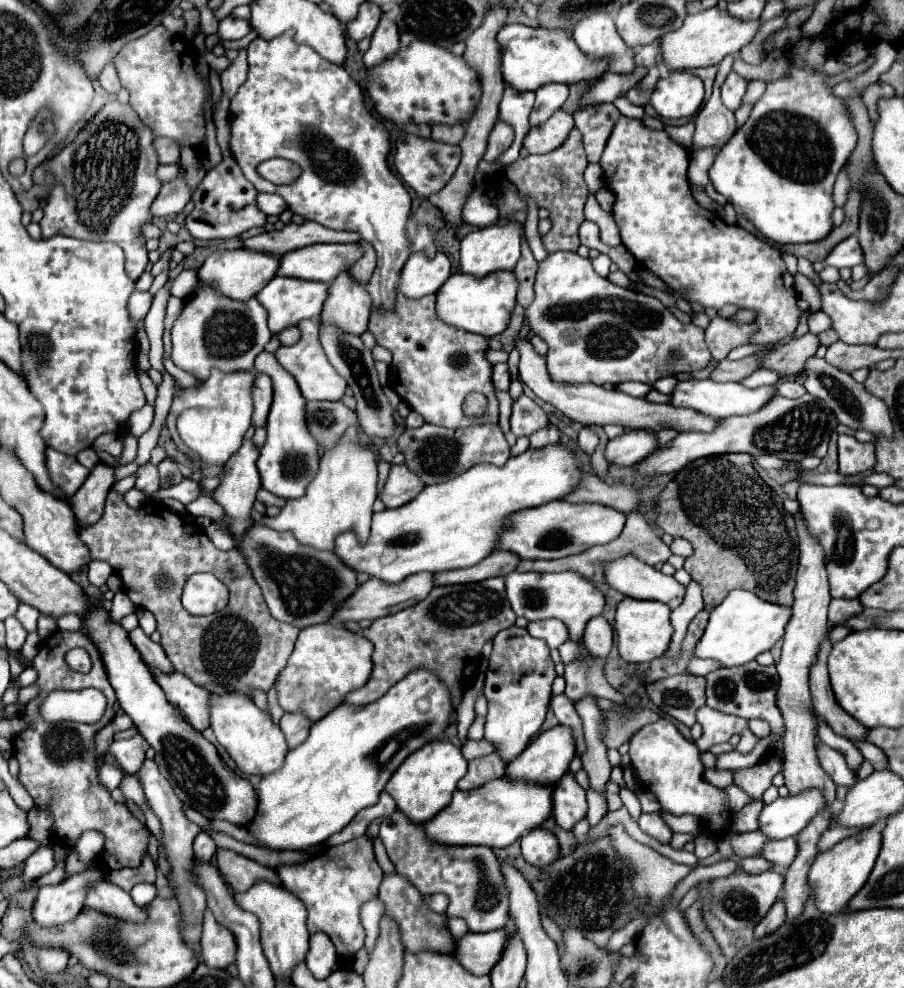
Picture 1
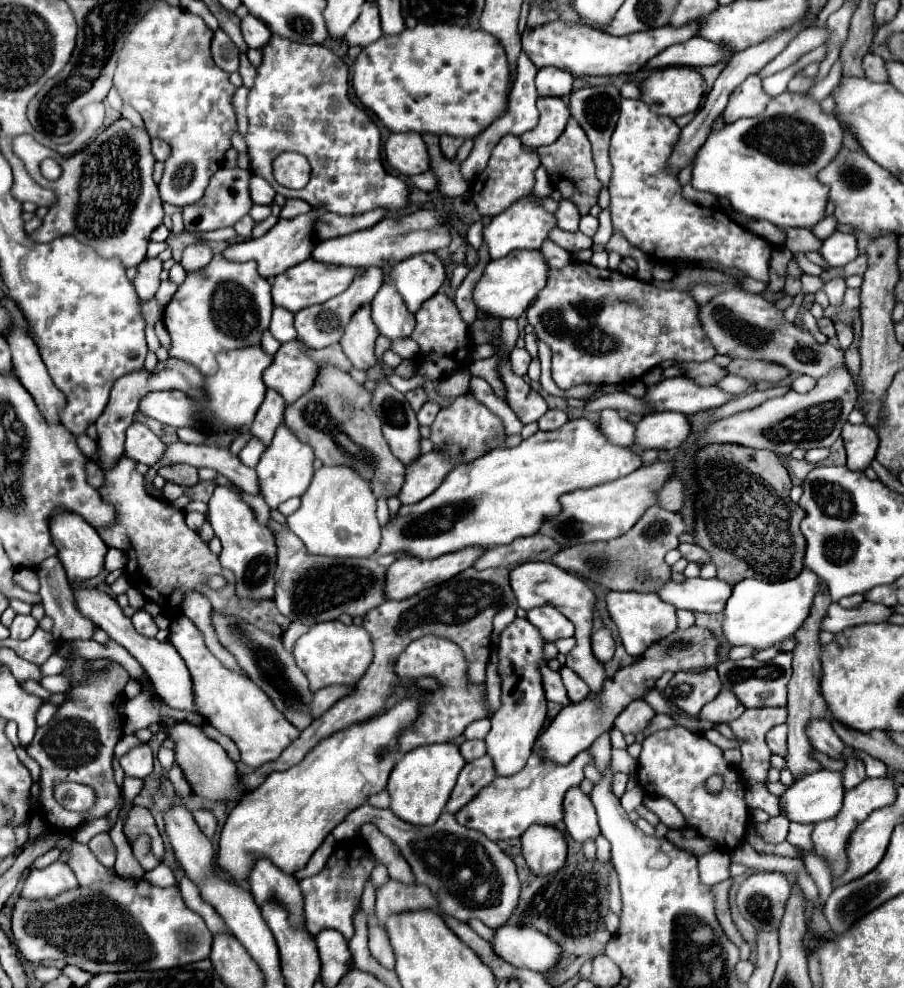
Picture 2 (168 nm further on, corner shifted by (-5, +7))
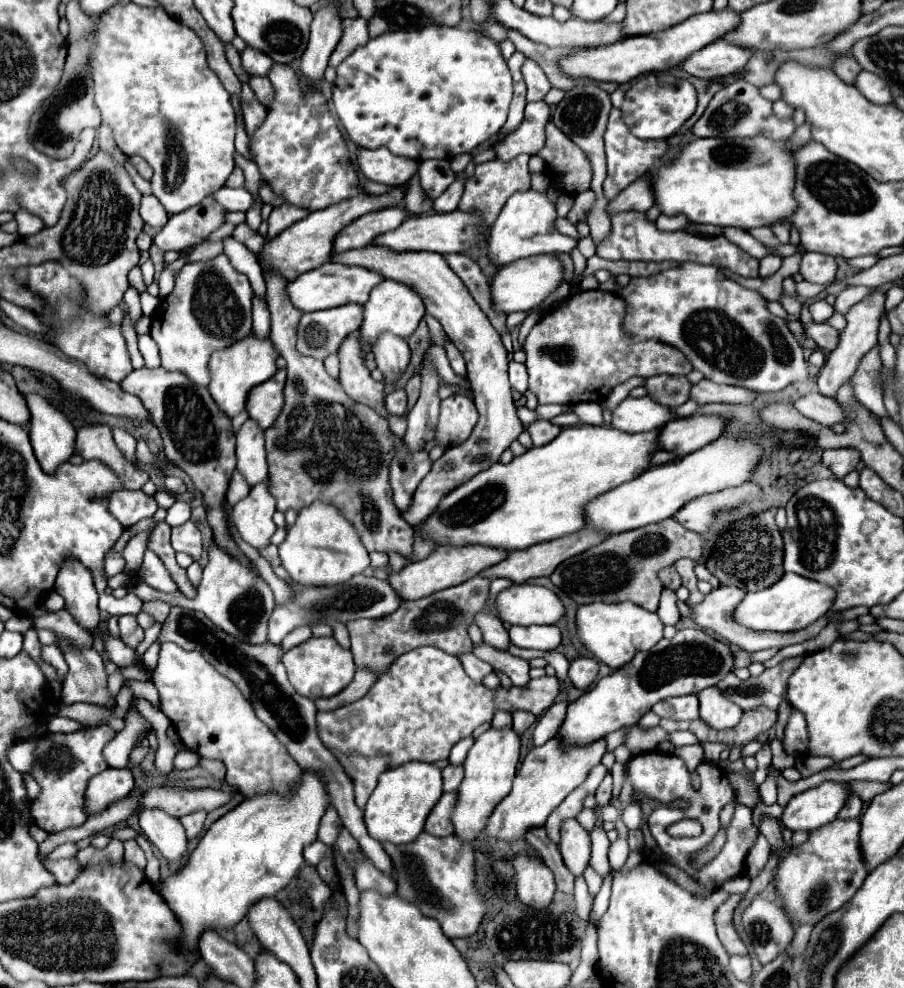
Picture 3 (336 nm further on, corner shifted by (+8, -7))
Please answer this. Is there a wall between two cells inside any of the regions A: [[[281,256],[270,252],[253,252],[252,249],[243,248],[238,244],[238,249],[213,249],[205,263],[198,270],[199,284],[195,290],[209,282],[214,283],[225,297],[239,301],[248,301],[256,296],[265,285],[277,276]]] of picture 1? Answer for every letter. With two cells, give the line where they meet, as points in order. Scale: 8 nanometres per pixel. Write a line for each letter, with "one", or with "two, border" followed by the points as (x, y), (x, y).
A: one

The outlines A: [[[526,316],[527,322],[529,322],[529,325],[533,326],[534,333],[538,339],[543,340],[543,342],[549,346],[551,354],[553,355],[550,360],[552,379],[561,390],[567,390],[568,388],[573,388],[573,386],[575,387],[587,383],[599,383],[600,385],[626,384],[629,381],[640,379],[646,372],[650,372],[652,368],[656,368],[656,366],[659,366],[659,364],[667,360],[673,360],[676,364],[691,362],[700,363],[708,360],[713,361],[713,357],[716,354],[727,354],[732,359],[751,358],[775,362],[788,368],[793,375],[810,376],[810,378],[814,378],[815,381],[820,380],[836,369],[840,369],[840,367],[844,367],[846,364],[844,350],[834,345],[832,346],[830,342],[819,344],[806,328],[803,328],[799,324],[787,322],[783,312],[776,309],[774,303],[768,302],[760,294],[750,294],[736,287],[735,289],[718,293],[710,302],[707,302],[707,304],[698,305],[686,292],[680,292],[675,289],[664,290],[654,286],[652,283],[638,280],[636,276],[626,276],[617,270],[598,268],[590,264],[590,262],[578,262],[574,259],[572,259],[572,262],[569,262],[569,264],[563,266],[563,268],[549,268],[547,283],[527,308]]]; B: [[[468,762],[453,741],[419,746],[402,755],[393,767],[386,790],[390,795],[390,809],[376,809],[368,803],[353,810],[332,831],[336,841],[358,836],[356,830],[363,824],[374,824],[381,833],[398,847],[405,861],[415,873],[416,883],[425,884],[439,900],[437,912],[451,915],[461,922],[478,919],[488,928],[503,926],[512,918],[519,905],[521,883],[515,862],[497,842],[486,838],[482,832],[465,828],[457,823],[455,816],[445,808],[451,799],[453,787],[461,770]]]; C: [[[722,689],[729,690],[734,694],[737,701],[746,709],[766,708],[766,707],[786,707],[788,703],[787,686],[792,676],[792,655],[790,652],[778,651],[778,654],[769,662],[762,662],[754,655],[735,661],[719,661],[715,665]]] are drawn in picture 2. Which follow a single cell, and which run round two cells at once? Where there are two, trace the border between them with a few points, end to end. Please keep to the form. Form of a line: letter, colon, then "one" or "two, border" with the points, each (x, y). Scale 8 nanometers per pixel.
A: two, border (700, 305), (698, 308), (698, 318), (702, 329), (718, 353)
B: two, border (389, 809), (402, 820), (415, 825), (426, 825), (434, 822), (444, 810)
C: one

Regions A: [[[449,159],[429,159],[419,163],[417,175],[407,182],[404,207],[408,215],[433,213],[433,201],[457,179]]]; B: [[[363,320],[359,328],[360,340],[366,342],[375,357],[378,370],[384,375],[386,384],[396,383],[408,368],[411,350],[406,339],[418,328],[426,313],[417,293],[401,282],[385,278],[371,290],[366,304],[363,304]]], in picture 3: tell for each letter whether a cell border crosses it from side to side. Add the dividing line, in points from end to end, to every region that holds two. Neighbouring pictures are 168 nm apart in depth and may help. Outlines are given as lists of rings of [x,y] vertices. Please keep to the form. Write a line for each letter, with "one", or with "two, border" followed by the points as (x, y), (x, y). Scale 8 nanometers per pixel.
A: two, border (417, 175), (421, 189), (432, 201)
B: two, border (405, 339), (392, 333), (383, 332), (374, 343), (374, 347)

